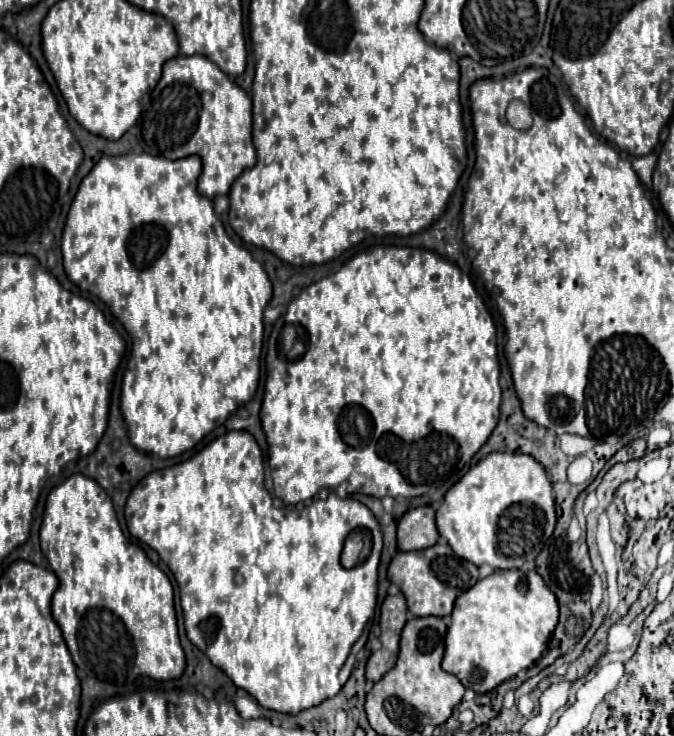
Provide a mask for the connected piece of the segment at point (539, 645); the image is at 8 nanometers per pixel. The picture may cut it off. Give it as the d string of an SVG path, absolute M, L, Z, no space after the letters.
M494 571L456 599L454 611L450 615L450 627L446 633L442 669L456 675L466 689L472 689L476 693L488 693L500 683L516 677L520 671L528 669L542 657L558 625L558 615L560 609L556 603L556 595L548 591L548 585L536 571Z

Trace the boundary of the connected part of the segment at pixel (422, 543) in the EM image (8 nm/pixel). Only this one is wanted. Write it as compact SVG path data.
M418 507L398 519L398 549L422 551L440 539L436 529L436 513L432 507Z

